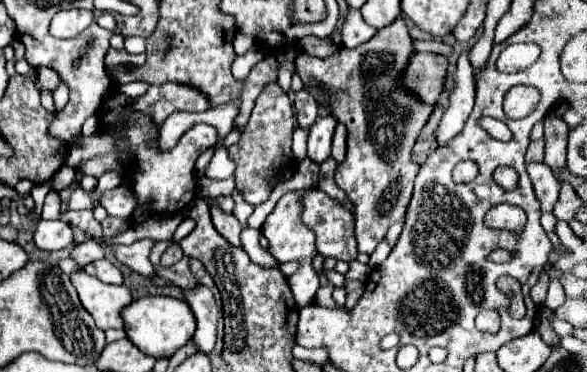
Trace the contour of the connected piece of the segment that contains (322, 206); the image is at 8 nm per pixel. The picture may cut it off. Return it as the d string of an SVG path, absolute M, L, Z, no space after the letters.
M306 191L302 197L302 223L306 223L316 233L316 249L324 257L334 257L340 261L354 261L358 255L354 241L354 215L346 205L328 197L322 191Z

